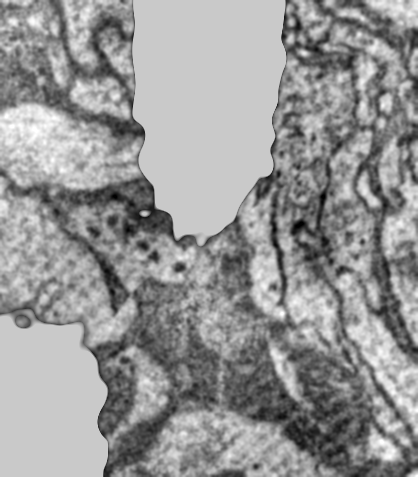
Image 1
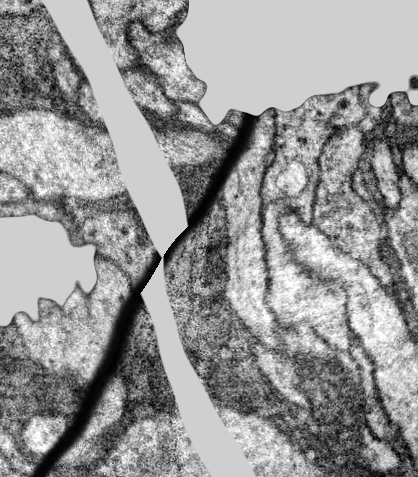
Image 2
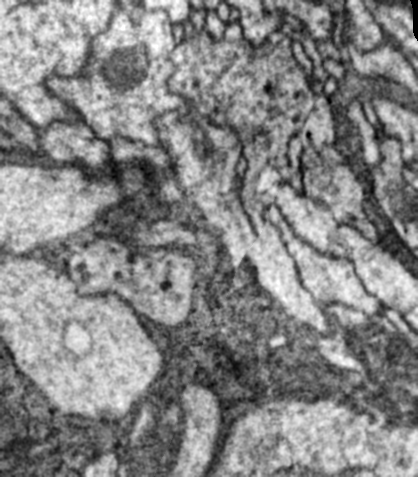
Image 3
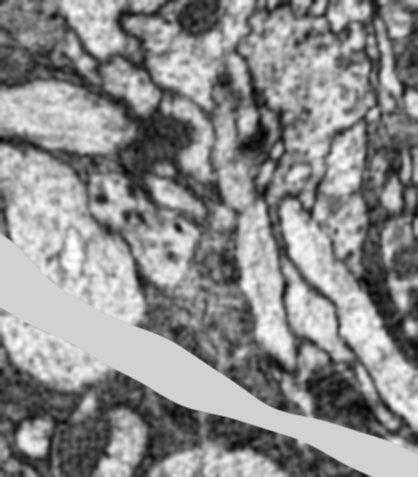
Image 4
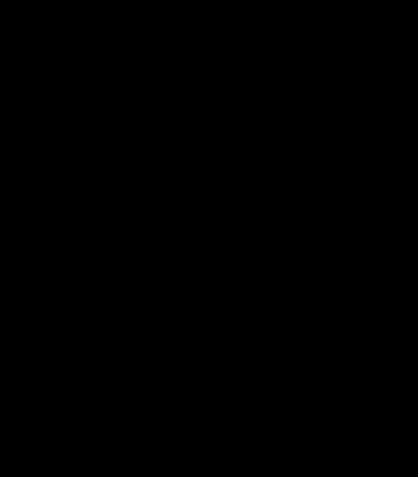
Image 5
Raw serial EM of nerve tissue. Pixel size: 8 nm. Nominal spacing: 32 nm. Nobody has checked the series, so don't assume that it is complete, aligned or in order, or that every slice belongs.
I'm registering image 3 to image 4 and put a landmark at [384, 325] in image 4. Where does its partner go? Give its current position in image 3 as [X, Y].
[406, 268]

